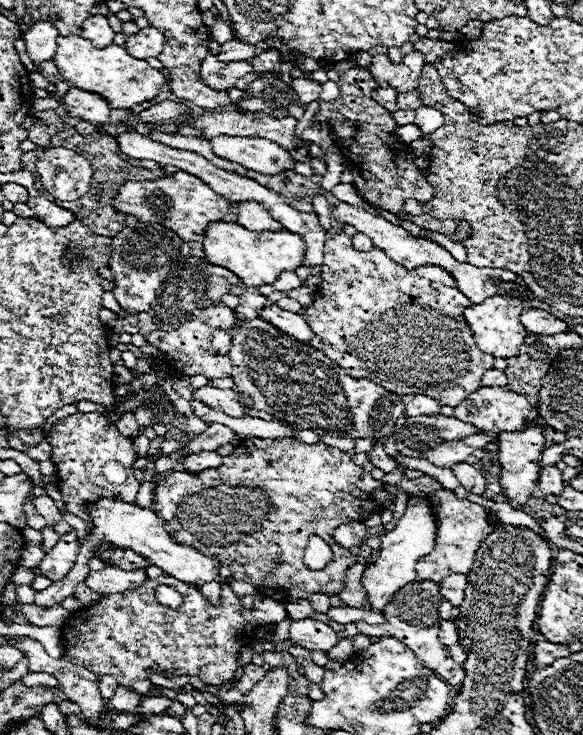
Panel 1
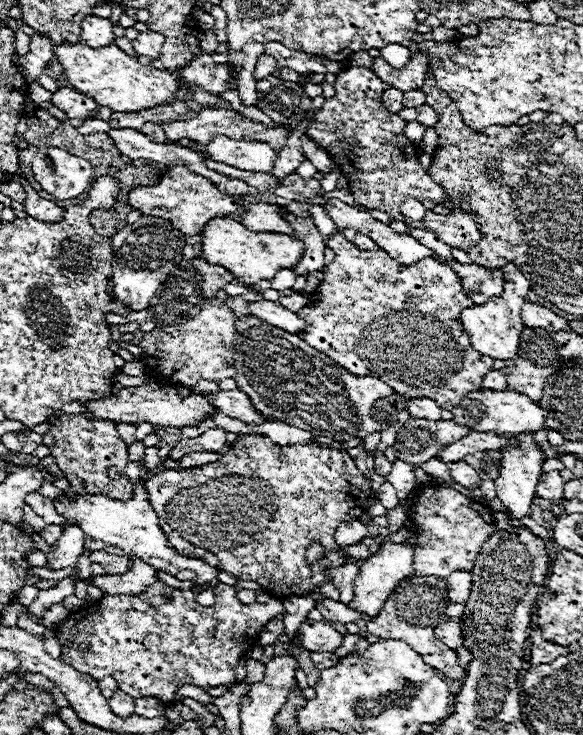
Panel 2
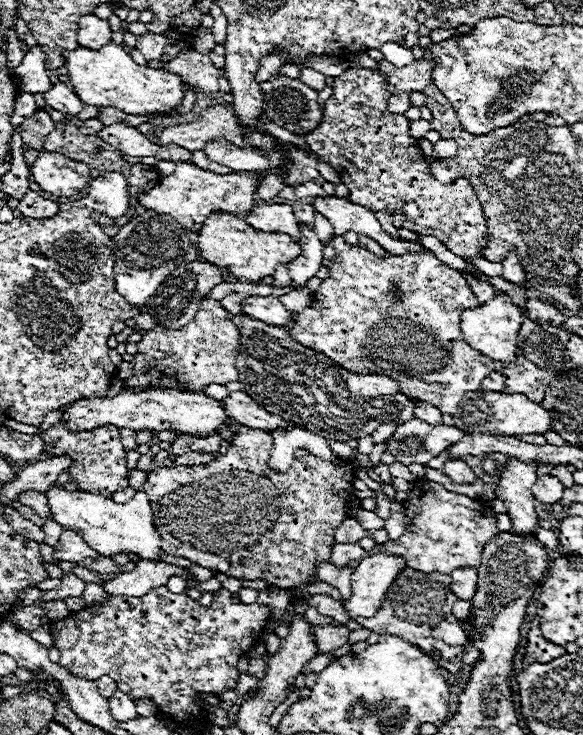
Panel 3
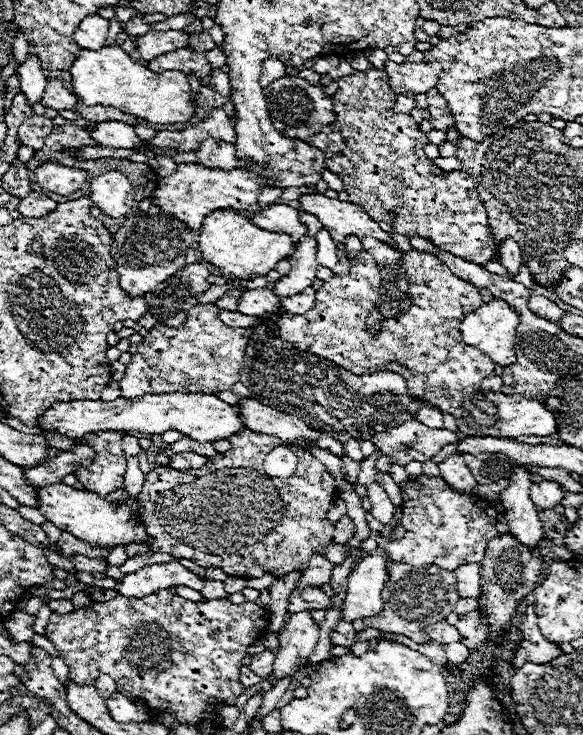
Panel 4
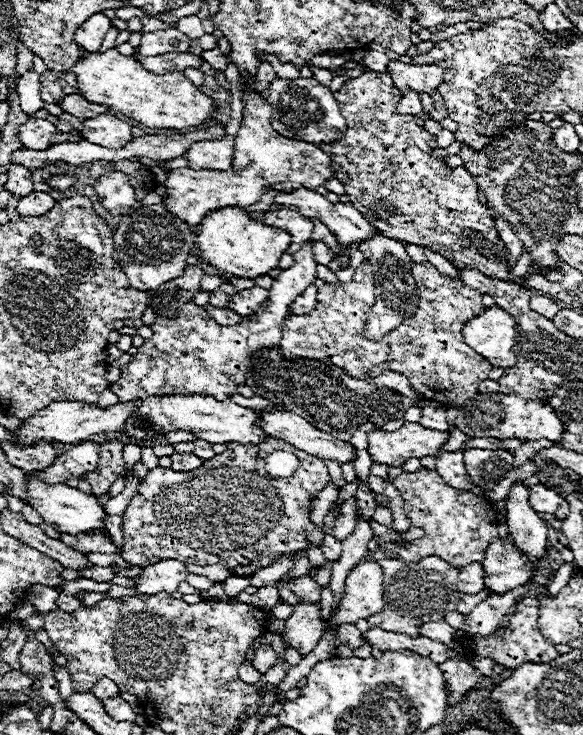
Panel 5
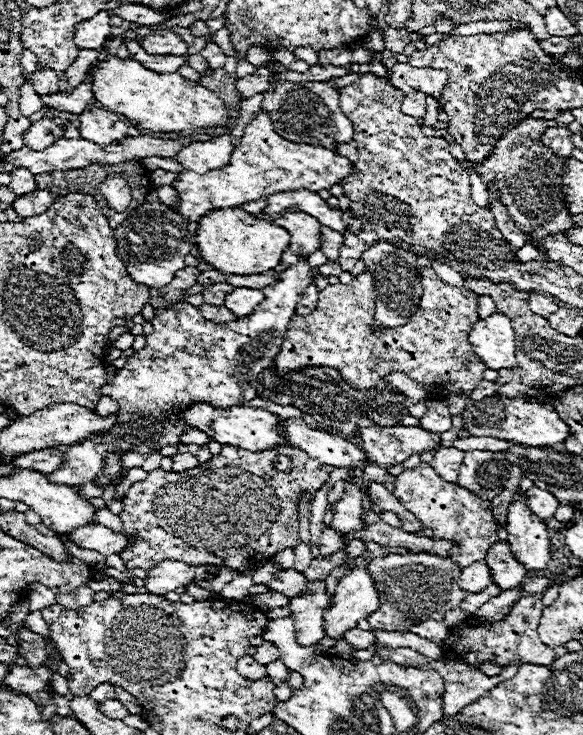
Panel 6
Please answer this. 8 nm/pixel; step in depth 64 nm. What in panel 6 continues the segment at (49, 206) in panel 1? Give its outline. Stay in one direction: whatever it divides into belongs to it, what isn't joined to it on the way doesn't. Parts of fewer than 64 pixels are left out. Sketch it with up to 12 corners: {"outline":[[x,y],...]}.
{"outline":[[34,190],[12,204],[20,218],[42,214],[54,202],[50,190]]}

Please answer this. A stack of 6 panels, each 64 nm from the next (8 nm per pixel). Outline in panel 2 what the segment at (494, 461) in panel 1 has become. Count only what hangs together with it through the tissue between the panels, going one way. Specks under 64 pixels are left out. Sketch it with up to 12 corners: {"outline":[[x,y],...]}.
{"outline":[[476,452],[464,458],[482,480],[496,480],[502,452]]}

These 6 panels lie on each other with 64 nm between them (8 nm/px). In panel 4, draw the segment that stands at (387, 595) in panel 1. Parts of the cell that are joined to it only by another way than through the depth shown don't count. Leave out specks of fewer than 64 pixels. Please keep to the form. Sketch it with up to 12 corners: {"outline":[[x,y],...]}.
{"outline":[[364,556],[348,576],[342,620],[380,614],[386,558]]}

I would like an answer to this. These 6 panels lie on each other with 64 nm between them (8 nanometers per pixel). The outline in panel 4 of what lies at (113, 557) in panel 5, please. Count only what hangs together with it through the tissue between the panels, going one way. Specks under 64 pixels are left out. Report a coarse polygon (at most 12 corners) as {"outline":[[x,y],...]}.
{"outline":[[162,553],[128,558],[120,567],[124,574],[156,563],[176,560]]}

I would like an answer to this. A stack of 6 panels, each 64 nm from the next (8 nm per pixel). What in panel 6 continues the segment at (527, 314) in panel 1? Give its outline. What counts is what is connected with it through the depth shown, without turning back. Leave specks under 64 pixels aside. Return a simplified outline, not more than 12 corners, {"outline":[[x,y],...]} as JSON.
{"outline":[[530,294],[528,306],[534,314],[548,316],[558,310],[554,298]]}

